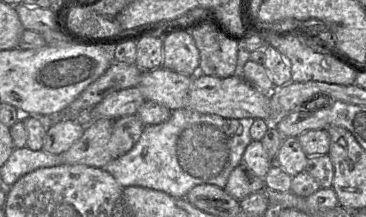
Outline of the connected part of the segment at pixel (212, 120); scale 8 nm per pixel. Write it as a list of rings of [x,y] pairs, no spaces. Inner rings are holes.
[[[187,108],[173,110],[168,121],[146,125],[138,142],[126,154],[102,167],[123,188],[129,183],[158,190],[176,198],[185,198],[195,186],[212,184],[224,189],[232,170],[242,163],[243,153],[252,141],[250,127],[252,118],[231,119],[214,114],[202,114]]]

